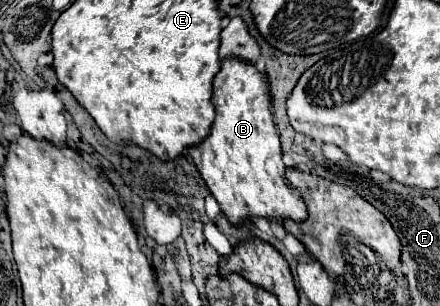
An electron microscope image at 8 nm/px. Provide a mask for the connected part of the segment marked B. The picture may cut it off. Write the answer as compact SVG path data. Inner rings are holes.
M226 58L222 62L220 72L214 78L214 94L212 94L212 104L216 110L216 118L210 130L210 136L200 144L190 148L190 156L210 190L210 194L216 198L222 214L228 218L230 224L238 226L244 220L250 218L266 218L266 220L276 220L282 222L286 218L294 222L304 222L308 218L304 200L300 198L300 192L290 188L284 170L286 166L282 164L282 152L280 152L280 140L274 130L272 114L268 110L270 98L268 98L268 86L262 82L260 72L256 66L244 66L244 62L236 62L236 58Z

